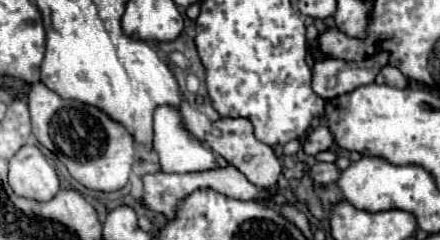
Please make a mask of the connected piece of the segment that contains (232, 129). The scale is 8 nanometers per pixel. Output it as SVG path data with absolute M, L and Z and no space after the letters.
M218 119L216 123L212 123L214 129L220 131L220 135L206 135L206 143L210 145L212 151L216 151L218 155L222 155L232 167L236 167L240 173L246 175L246 179L256 185L258 189L270 189L272 185L276 185L280 173L282 173L282 165L278 161L278 157L274 155L272 147L258 141L254 137L254 129L252 123L248 119Z

